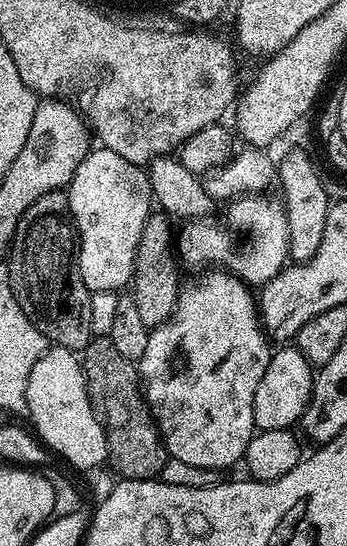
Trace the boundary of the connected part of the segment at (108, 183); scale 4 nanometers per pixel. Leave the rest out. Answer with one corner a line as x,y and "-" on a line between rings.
100,146
94,147
79,162
79,170
75,170
73,181
67,186
69,198
69,214
77,225
79,247
77,265
83,282
89,287
90,293
111,291
116,293
133,278
133,263
137,257
139,238
143,234
143,226
149,221
151,209
154,207
153,191
149,188
149,173
142,165
127,162
115,150
107,150

